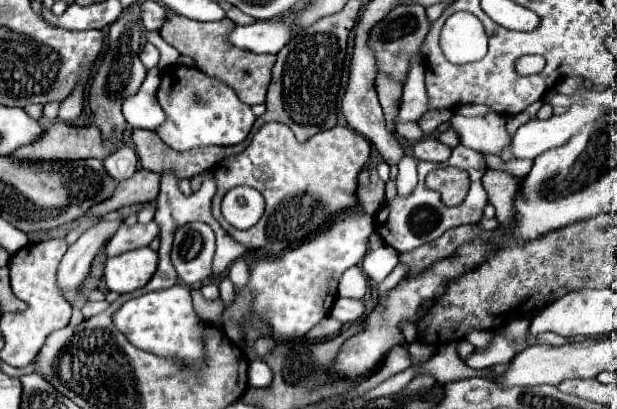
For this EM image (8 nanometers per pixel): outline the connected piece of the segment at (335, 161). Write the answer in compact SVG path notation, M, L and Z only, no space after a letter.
M268 122L256 132L252 144L242 154L222 160L222 164L212 170L218 192L228 192L236 186L256 188L266 200L262 218L248 230L236 230L226 224L220 210L214 210L214 216L222 228L248 250L266 250L274 256L282 254L288 248L300 246L302 240L312 238L320 228L328 228L338 214L358 206L358 172L368 162L370 150L370 142L352 128L334 126L298 144L286 124Z

